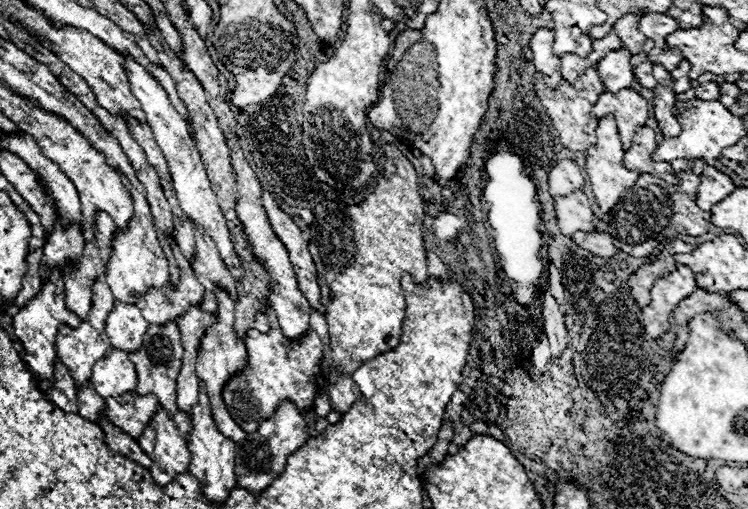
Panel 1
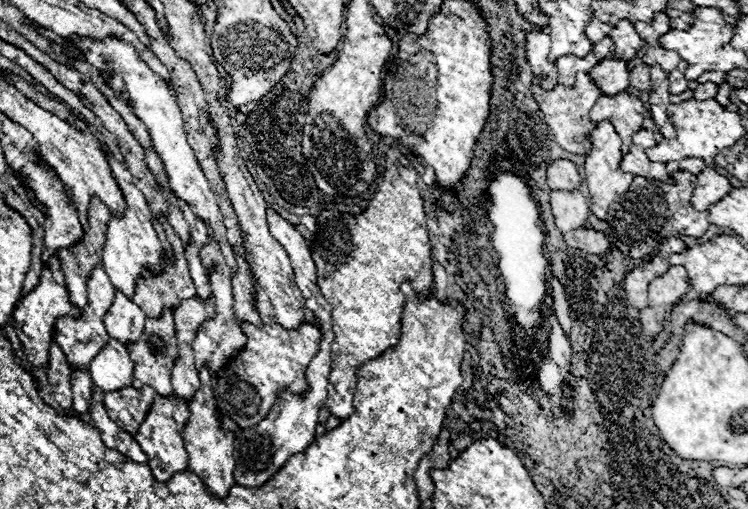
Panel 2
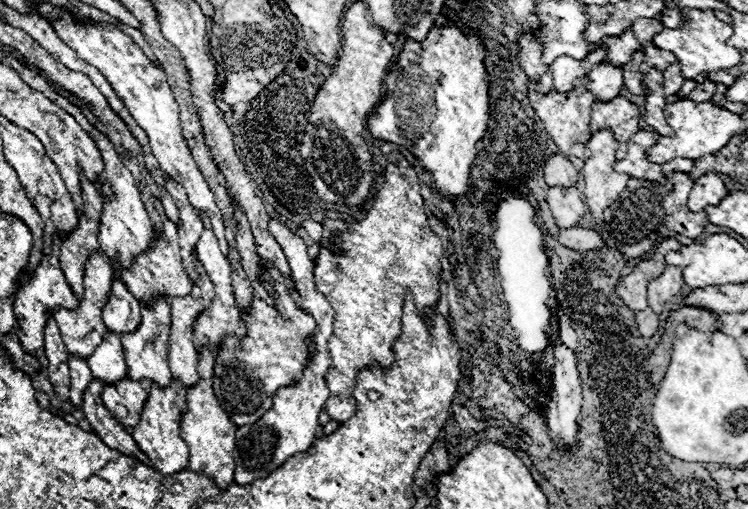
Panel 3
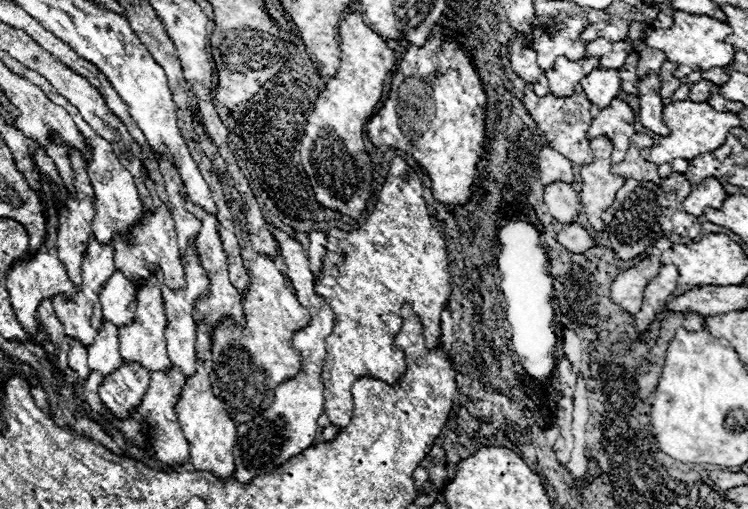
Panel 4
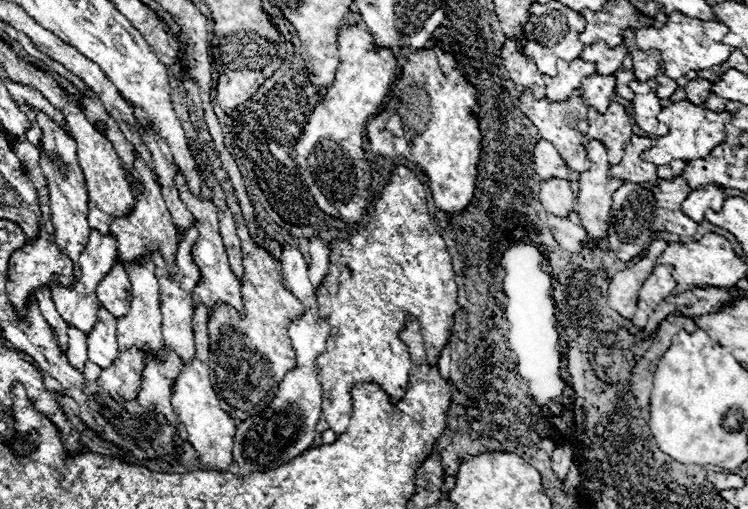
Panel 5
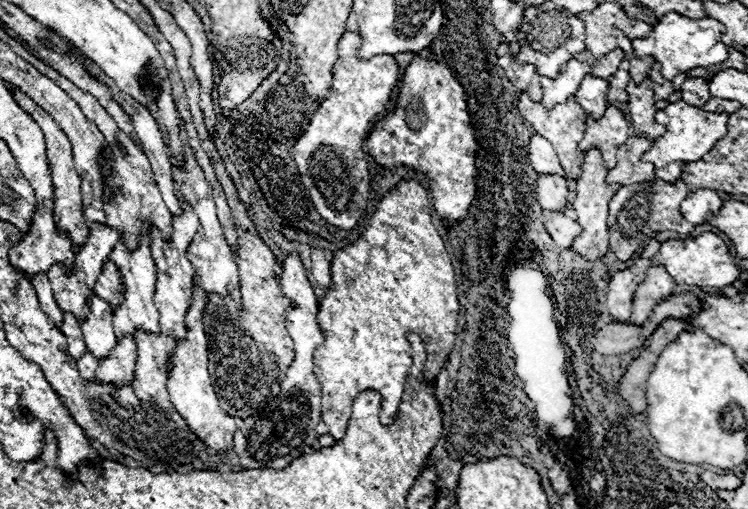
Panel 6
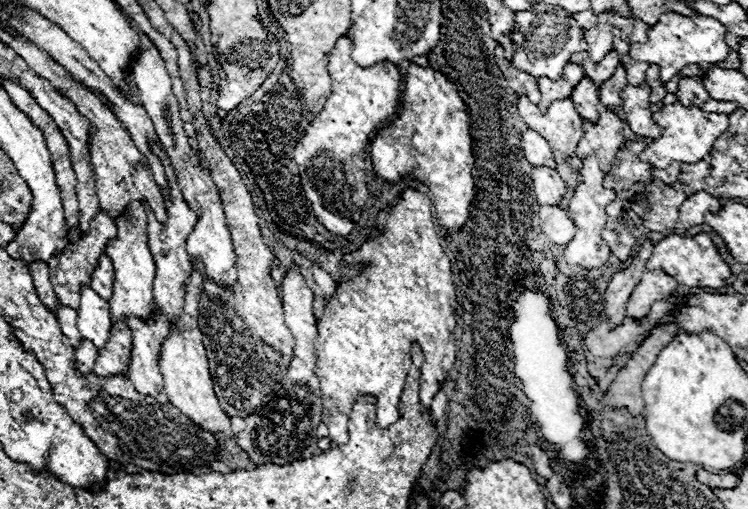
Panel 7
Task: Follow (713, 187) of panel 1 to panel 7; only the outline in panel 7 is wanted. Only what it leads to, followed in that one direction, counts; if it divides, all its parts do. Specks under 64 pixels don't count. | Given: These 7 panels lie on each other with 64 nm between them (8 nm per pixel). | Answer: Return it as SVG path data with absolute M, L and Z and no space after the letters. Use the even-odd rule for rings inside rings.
M708 192L692 194L692 196L686 198L684 204L680 206L680 220L682 220L682 222L688 222L690 226L704 224L706 212L716 214L720 208L722 208L720 202L718 202L716 198L712 198L712 194L708 194Z

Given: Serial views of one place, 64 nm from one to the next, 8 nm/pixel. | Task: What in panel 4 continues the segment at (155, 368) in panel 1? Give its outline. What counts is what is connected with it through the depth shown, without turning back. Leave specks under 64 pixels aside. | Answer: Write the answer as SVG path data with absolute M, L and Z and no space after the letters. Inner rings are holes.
M150 274L148 280L136 286L136 318L126 326L118 326L118 342L120 342L122 358L140 362L148 370L166 370L170 366L170 358L166 352L164 330L166 330L164 300L162 300L156 276Z

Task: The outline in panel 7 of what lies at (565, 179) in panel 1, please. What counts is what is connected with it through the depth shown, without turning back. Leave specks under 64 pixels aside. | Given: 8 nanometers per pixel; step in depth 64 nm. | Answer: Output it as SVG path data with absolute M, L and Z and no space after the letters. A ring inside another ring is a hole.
M530 128L522 132L522 150L524 150L526 160L532 166L552 166L554 168L554 164L556 164L548 142Z

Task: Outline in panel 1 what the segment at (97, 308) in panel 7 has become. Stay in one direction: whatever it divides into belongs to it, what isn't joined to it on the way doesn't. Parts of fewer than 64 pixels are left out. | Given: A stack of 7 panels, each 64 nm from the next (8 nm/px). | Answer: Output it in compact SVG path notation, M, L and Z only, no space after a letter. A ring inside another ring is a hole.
M112 348L96 366L92 368L92 378L90 378L94 390L102 396L120 396L124 392L134 392L136 388L136 370L134 364L128 358L128 352Z

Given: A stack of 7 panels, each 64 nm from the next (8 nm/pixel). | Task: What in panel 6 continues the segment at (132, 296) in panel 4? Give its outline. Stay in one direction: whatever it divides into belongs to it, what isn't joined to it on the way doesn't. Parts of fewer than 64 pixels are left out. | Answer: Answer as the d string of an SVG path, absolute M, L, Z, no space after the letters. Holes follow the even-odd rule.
M108 260L100 272L100 278L96 280L94 294L98 298L104 298L104 302L108 302L114 308L116 304L120 304L120 290L122 290L122 282L120 282L118 268L114 262Z

